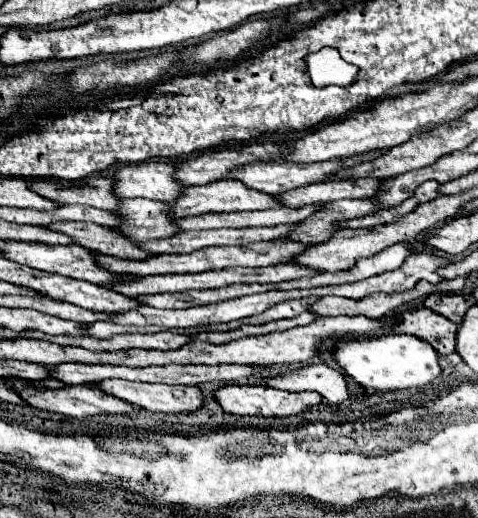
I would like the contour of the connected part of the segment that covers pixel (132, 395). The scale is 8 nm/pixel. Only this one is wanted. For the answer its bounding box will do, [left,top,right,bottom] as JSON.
[98,380,204,414]

